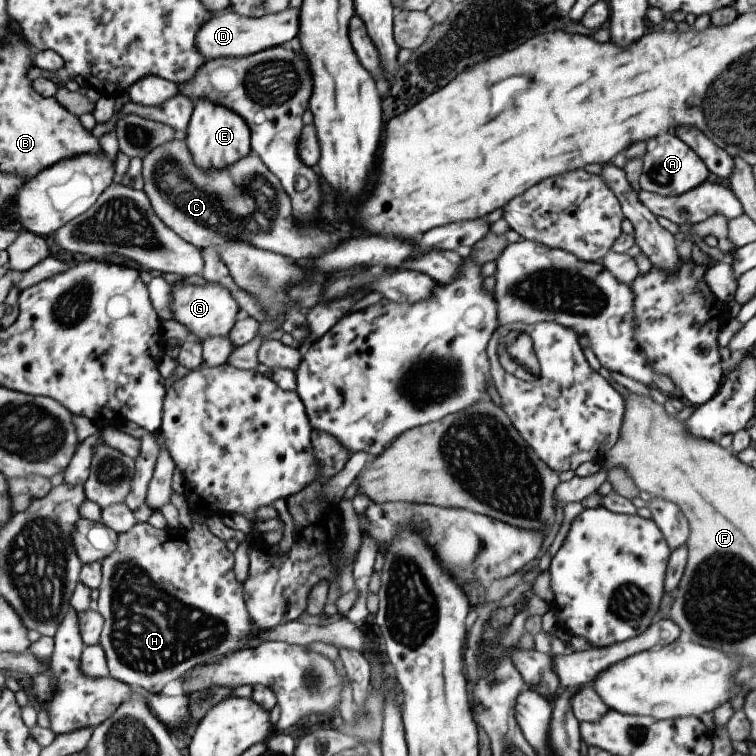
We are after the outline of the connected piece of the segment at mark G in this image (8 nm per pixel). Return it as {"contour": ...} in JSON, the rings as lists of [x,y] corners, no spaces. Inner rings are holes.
{"contour":[[[170,279],[170,282],[173,319],[185,326],[193,339],[201,342],[208,337],[228,337],[230,329],[242,312],[225,288],[211,285],[203,287],[186,285],[178,288],[173,283],[173,279]]]}

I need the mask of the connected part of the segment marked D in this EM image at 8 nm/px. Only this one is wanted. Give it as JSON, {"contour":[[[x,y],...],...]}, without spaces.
{"contour":[[[290,7],[276,14],[267,14],[253,19],[227,10],[221,16],[212,16],[204,26],[199,28],[195,36],[195,47],[206,61],[247,57],[272,47],[279,47],[284,42],[297,37],[299,16],[299,9]]]}

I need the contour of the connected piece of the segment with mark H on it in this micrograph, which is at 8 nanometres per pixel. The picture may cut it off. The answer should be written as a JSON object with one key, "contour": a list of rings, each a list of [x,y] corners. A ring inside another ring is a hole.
{"contour":[[[201,519],[198,521],[192,520],[191,528],[189,528],[189,530],[185,530],[185,528],[181,526],[156,530],[153,528],[153,526],[149,526],[149,524],[146,522],[137,522],[128,532],[119,534],[115,549],[100,563],[102,578],[99,587],[97,588],[99,598],[97,598],[96,603],[94,603],[95,611],[103,620],[98,644],[104,651],[108,677],[122,681],[126,686],[129,686],[129,689],[131,690],[143,690],[145,693],[153,695],[158,694],[162,690],[163,686],[165,686],[165,684],[168,682],[177,682],[178,678],[183,677],[195,666],[211,663],[212,660],[219,659],[224,655],[236,651],[237,648],[247,647],[247,644],[253,647],[262,641],[282,641],[289,645],[306,646],[312,642],[323,642],[336,648],[342,647],[343,649],[352,649],[363,654],[365,654],[365,652],[369,654],[371,649],[375,649],[370,643],[366,643],[367,638],[365,638],[366,630],[364,624],[358,625],[349,623],[344,616],[340,617],[337,622],[333,622],[333,624],[319,626],[307,626],[305,624],[301,624],[301,622],[296,619],[295,621],[288,621],[283,625],[278,625],[273,629],[259,633],[254,624],[250,624],[248,615],[246,614],[245,604],[243,603],[242,584],[235,580],[235,576],[232,572],[233,560],[233,554],[227,550],[225,542],[217,539],[213,534],[211,534],[211,532],[207,529],[205,520],[202,521]]]}

